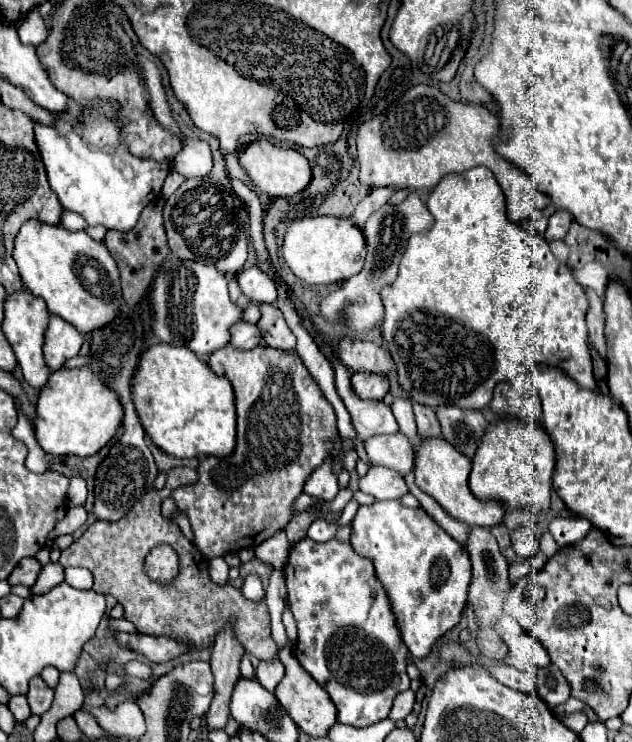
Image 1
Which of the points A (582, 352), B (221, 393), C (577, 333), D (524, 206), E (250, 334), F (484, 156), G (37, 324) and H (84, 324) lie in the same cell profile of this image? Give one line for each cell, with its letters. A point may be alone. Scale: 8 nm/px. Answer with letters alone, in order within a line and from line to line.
A C
B
D F
E
G
H

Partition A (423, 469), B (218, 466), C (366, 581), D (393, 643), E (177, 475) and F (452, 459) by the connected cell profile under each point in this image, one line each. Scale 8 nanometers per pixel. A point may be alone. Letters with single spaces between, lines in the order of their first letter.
A F
B
C D
E

